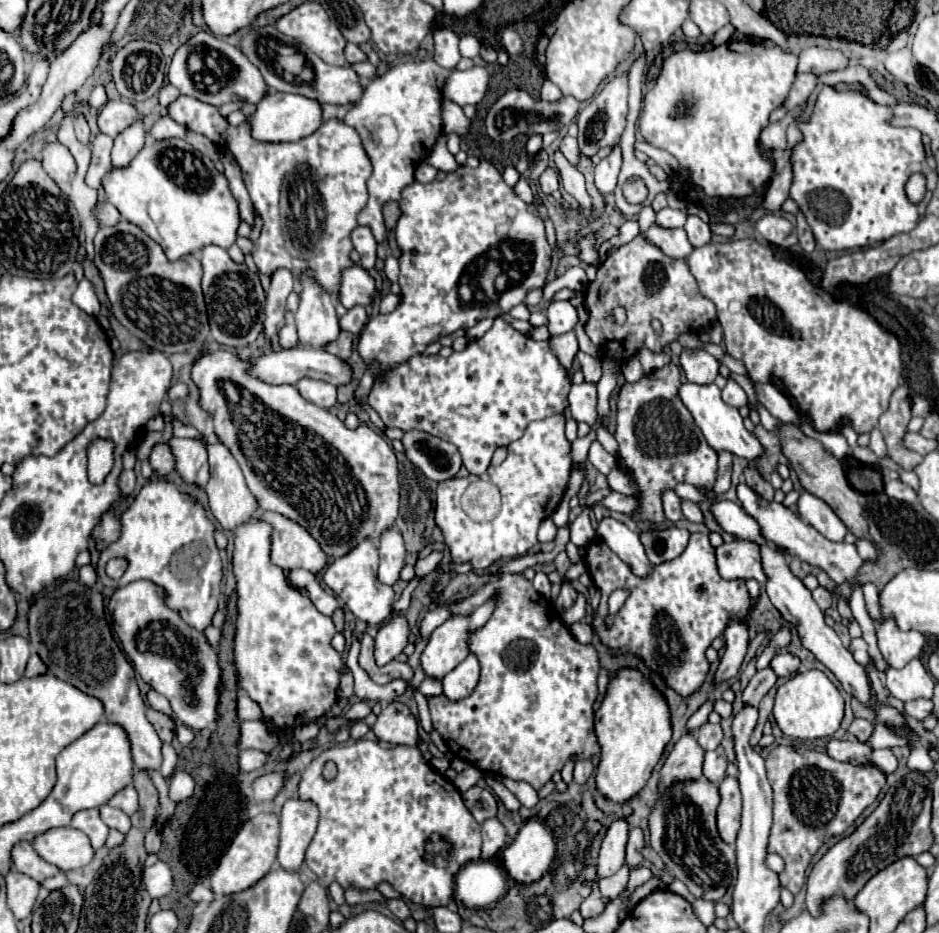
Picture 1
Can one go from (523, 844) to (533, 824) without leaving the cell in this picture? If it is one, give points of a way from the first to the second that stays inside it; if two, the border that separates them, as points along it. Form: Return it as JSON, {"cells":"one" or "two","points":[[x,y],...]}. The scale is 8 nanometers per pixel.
{"cells":"one","points":[[527,834]]}

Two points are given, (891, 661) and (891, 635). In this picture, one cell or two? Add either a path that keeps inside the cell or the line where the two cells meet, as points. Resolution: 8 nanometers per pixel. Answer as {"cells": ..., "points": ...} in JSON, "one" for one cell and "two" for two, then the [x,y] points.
{"cells":"one","points":[[893,648]]}

